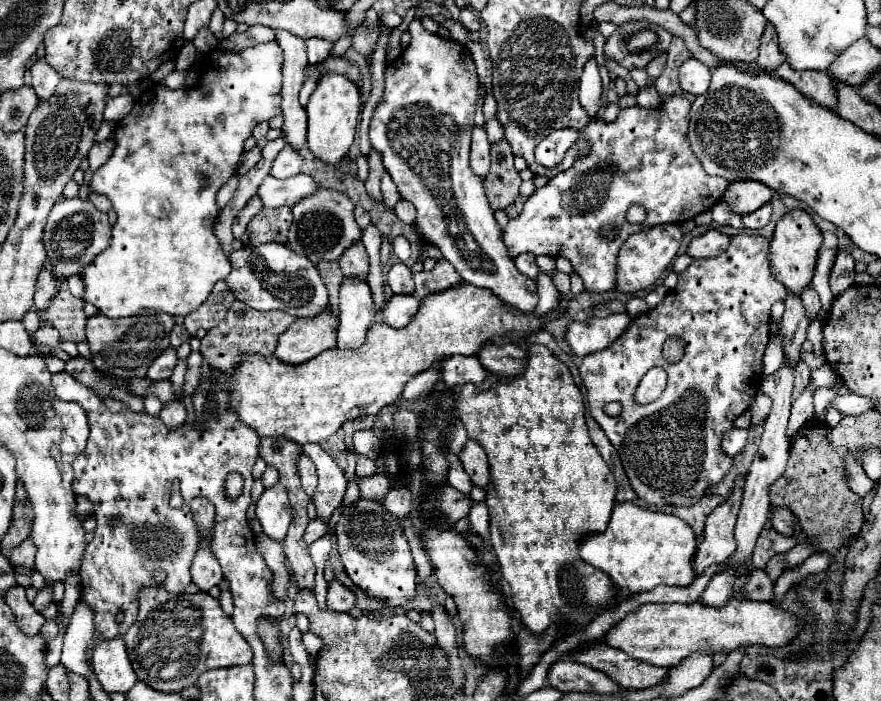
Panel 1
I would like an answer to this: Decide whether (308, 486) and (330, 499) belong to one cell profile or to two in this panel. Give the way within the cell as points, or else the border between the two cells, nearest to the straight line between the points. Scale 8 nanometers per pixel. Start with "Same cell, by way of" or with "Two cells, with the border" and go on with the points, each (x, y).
Two cells, with the border (302, 452), (308, 455), (308, 457), (311, 459), (311, 462), (314, 463), (317, 471), (318, 484), (316, 487), (316, 492), (311, 496)

